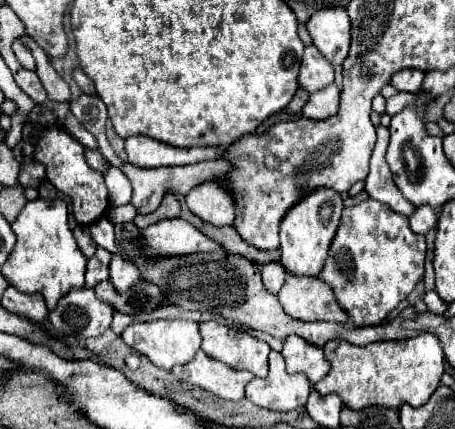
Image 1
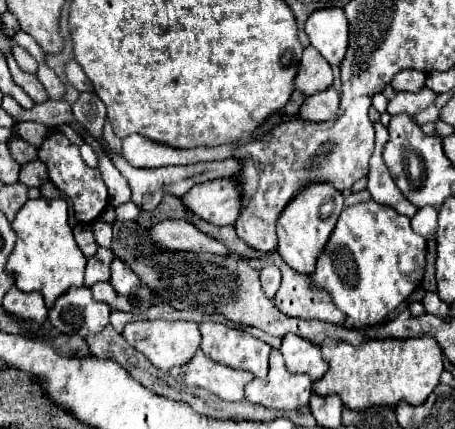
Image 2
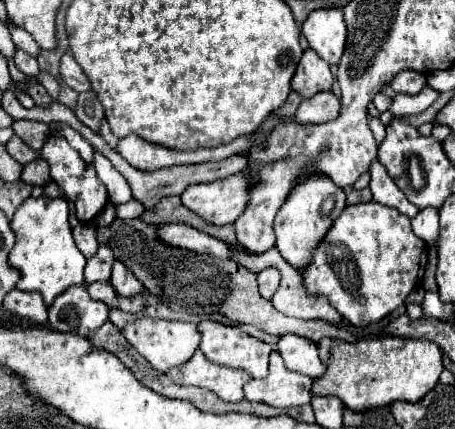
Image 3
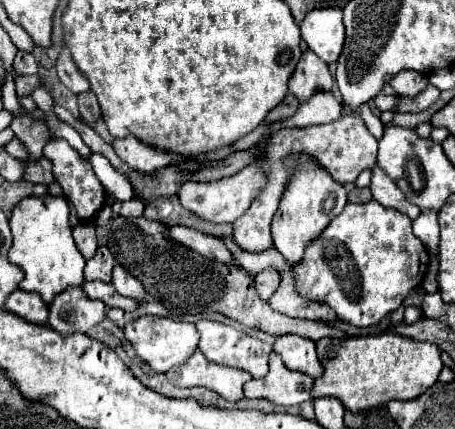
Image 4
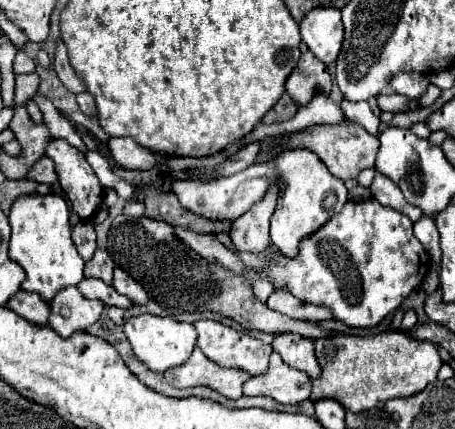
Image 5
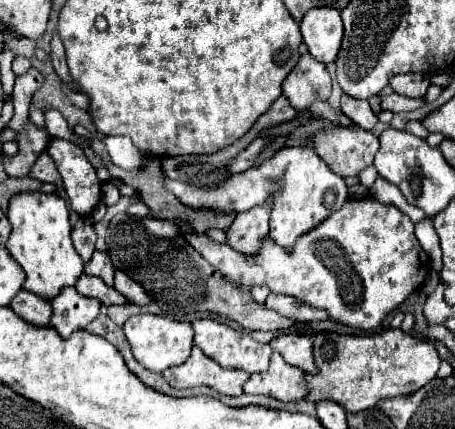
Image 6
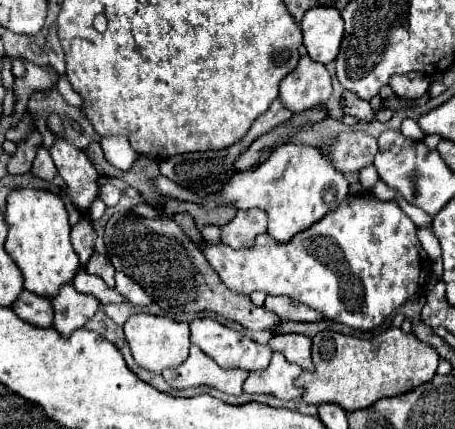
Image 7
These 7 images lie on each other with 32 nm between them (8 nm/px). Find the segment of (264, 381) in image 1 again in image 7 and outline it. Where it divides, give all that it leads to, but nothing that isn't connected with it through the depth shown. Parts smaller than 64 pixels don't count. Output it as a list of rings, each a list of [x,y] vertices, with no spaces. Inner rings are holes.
[[[280,352],[272,354],[272,360],[268,368],[250,372],[244,382],[246,394],[274,394],[280,400],[292,400],[302,396],[300,388],[294,384],[294,380],[300,376],[300,368],[292,362],[288,362]]]

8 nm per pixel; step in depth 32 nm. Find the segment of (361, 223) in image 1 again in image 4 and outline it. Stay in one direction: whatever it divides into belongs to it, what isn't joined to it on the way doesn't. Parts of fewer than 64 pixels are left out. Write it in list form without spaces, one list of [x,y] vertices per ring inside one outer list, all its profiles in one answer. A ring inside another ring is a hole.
[[[376,200],[364,204],[348,202],[344,210],[320,232],[318,238],[308,242],[304,250],[304,258],[296,264],[290,264],[290,272],[294,278],[294,288],[306,300],[314,300],[320,304],[328,304],[336,316],[352,326],[374,326],[386,314],[394,312],[404,298],[414,290],[428,268],[428,252],[424,244],[412,234],[412,220],[394,208],[386,208]]]

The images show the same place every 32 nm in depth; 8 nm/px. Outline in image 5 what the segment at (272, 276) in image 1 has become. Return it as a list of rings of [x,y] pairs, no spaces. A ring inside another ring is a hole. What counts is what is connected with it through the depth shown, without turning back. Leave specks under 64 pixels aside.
[[[260,280],[256,284],[252,284],[252,290],[254,290],[254,296],[260,300],[260,302],[266,302],[266,298],[274,292],[272,284],[268,284],[268,280]]]

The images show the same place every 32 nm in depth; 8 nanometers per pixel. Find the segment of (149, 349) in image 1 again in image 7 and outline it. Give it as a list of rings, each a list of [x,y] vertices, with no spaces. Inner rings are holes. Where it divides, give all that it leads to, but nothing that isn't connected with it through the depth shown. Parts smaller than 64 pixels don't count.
[[[134,314],[124,324],[124,334],[134,354],[134,360],[154,372],[160,374],[166,368],[176,368],[188,358],[190,350],[190,330],[186,322],[176,322],[168,316],[150,316],[150,314]]]

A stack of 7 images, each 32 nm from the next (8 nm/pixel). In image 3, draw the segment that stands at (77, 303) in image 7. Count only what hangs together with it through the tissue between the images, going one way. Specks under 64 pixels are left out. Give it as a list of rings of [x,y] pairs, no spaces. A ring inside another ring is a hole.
[[[72,286],[56,296],[50,310],[50,326],[58,332],[88,336],[108,318],[108,306],[88,296],[84,286]]]

